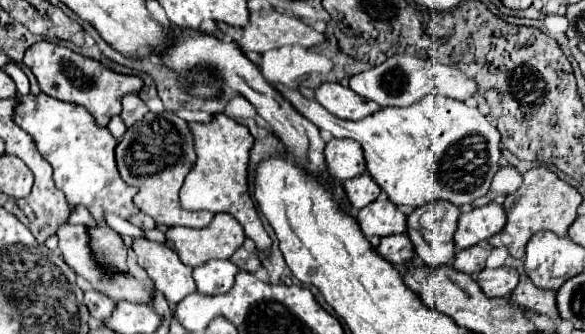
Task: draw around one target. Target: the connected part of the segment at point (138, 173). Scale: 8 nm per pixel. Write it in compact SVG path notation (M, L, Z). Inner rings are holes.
M149 112L141 122L135 122L131 128L127 128L125 136L115 148L115 158L123 182L129 186L137 186L139 190L133 198L135 206L143 214L151 216L157 224L199 228L211 222L211 212L189 212L179 204L179 188L193 168L197 156L193 134L189 132L187 122L181 120L175 112Z

